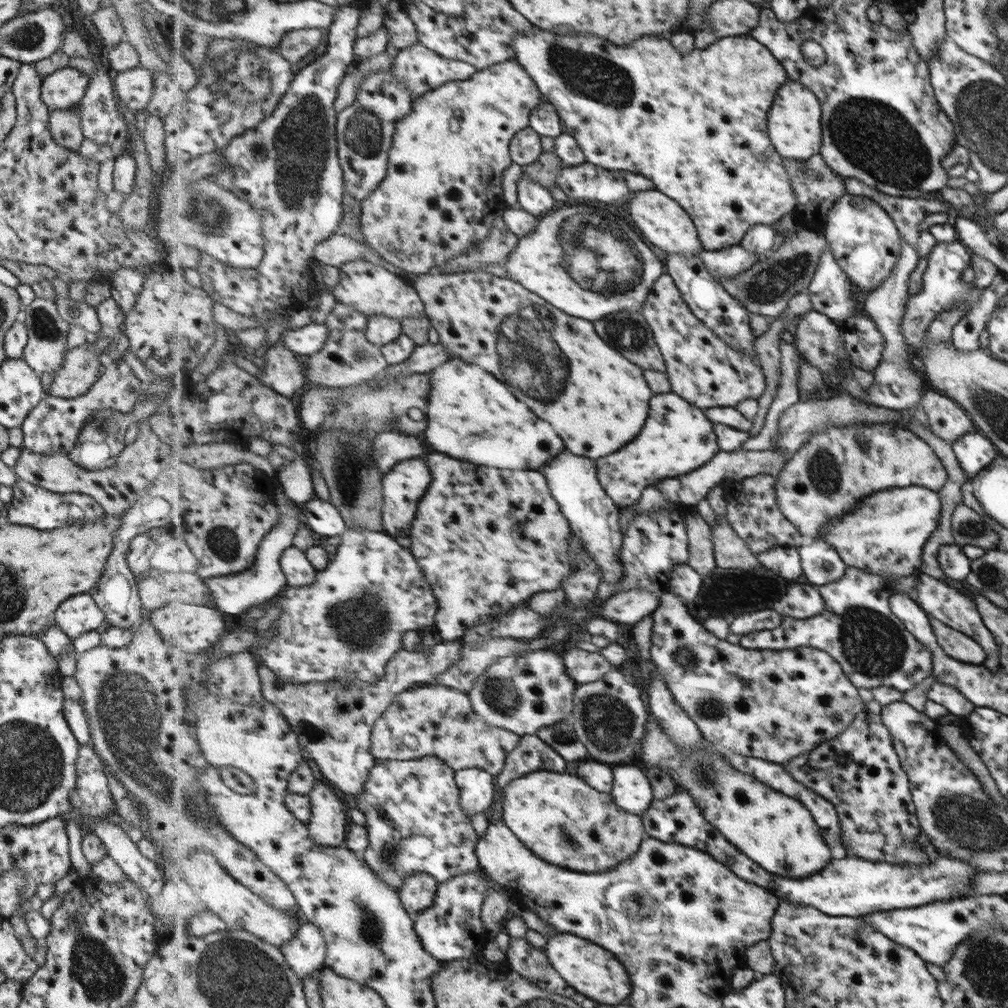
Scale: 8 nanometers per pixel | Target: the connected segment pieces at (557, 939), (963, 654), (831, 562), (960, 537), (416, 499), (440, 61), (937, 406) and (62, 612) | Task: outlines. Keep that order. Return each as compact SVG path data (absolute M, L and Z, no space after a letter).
M557 933L548 939L545 952L549 955L551 964L559 976L579 990L581 994L601 1002L601 1004L626 1004L629 996L633 993L631 978L626 966L619 960L618 956L600 944L587 940L585 937L571 933Z
M928 616L928 619L932 626L931 630L933 630L937 646L941 647L947 656L972 665L982 664L986 656L977 642L973 642L965 634L945 626L931 616Z
M812 540L799 550L805 578L812 585L821 587L837 582L847 571L847 566L837 556L837 549L823 540Z
M962 503L955 506L951 514L950 526L955 545L971 545L989 550L999 544L995 525Z
M417 457L395 464L391 472L384 475L383 508L384 532L391 537L410 537L411 525L417 515L417 505L425 497L431 483L432 472L425 457Z
M422 43L404 49L392 65L397 81L415 96L452 81L470 80L477 71L471 64L441 57Z
M925 389L920 408L927 416L928 429L946 443L974 432L970 418L953 400L935 389Z
M90 593L69 596L54 612L54 624L73 642L79 634L99 630L106 625L103 612L97 608Z

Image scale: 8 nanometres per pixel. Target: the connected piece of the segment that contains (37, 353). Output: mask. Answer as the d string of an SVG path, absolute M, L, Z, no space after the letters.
M35 298L29 305L21 308L21 315L27 329L27 340L21 356L36 373L56 372L62 366L64 359L65 344L67 344L67 325L58 313L56 305L51 300Z

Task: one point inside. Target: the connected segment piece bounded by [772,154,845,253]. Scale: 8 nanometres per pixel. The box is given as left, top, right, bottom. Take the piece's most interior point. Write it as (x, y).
(818, 188)

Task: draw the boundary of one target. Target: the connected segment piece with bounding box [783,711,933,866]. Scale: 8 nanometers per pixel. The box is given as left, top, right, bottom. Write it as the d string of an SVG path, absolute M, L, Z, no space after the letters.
M861 712L857 720L852 720L841 736L820 744L815 751L802 757L797 757L784 767L793 774L793 778L814 790L832 802L837 809L840 843L853 856L863 860L887 862L887 864L927 864L932 851L922 851L916 842L920 833L915 807L910 797L906 772L899 764L898 756L893 750L889 731L882 725L880 715Z

